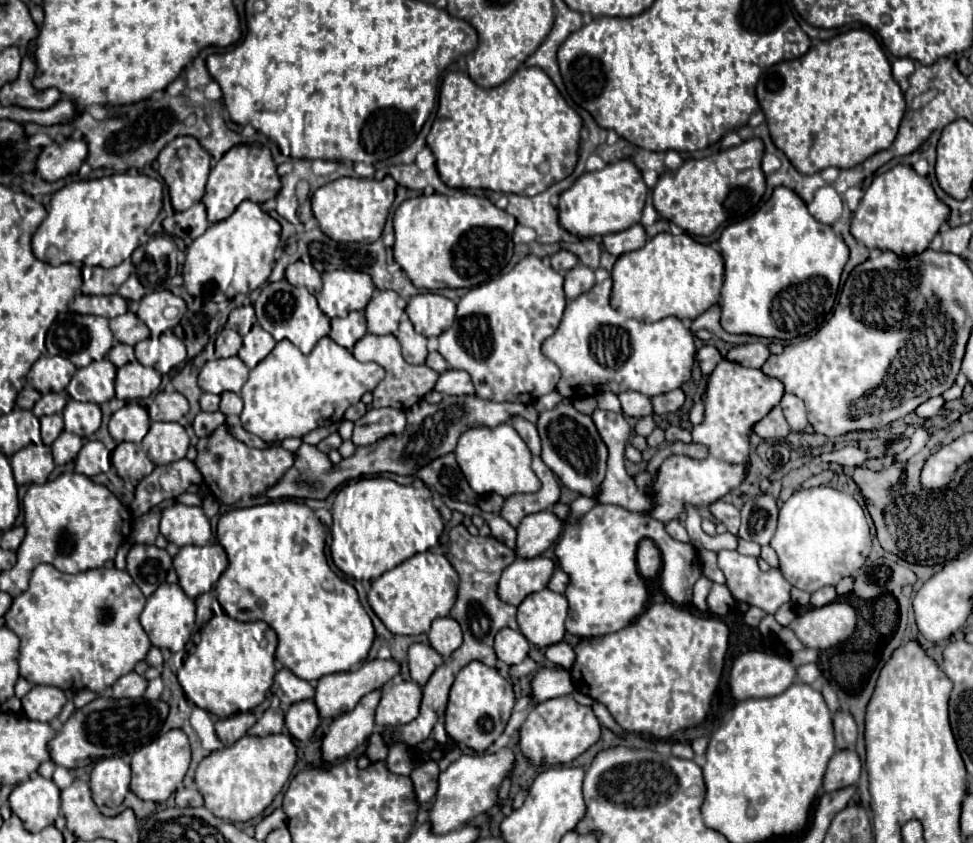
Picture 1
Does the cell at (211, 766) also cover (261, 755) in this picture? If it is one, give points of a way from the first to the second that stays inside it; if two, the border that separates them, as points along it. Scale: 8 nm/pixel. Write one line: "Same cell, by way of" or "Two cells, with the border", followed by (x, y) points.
Same cell, by way of (236, 763)

